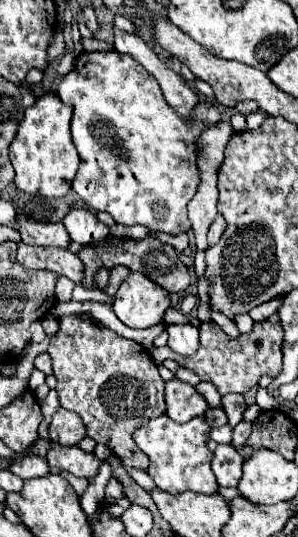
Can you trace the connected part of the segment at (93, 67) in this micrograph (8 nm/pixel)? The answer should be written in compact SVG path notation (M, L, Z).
M118 51L82 53L76 59L72 75L60 81L58 97L74 107L72 141L80 155L80 167L72 181L72 189L78 197L88 207L110 213L120 225L144 225L150 231L162 231L168 235L188 233L190 221L186 205L200 185L196 163L200 151L198 139L204 129L222 121L216 103L200 99L190 121L180 119L180 115L176 115L176 111L166 103L156 79L152 79L152 75L130 55Z

